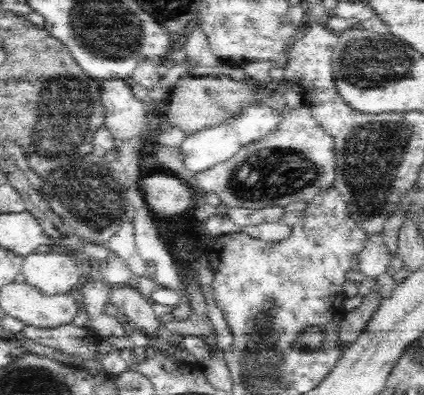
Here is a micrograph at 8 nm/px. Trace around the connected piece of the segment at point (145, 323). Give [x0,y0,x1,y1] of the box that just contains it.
[109,285,162,337]

